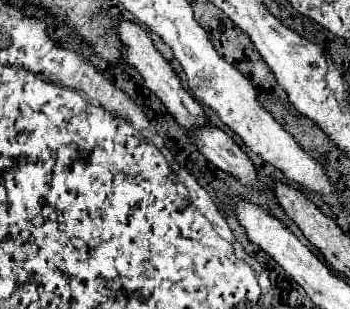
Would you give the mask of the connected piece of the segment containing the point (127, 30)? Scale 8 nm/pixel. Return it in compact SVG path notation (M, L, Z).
M119 19L119 21L117 21L117 27L115 27L113 31L115 31L115 33L119 35L119 39L121 39L125 63L129 63L131 67L135 67L135 69L141 73L145 85L165 103L165 107L169 109L169 113L175 115L177 123L179 123L181 127L185 127L185 129L191 129L193 125L201 123L201 119L205 119L203 107L181 87L181 81L179 81L179 77L175 75L175 71L171 69L171 65L169 65L169 63L163 59L163 55L155 49L149 31L147 31L143 25L139 25L139 23L135 23L135 21L127 21L127 19Z

